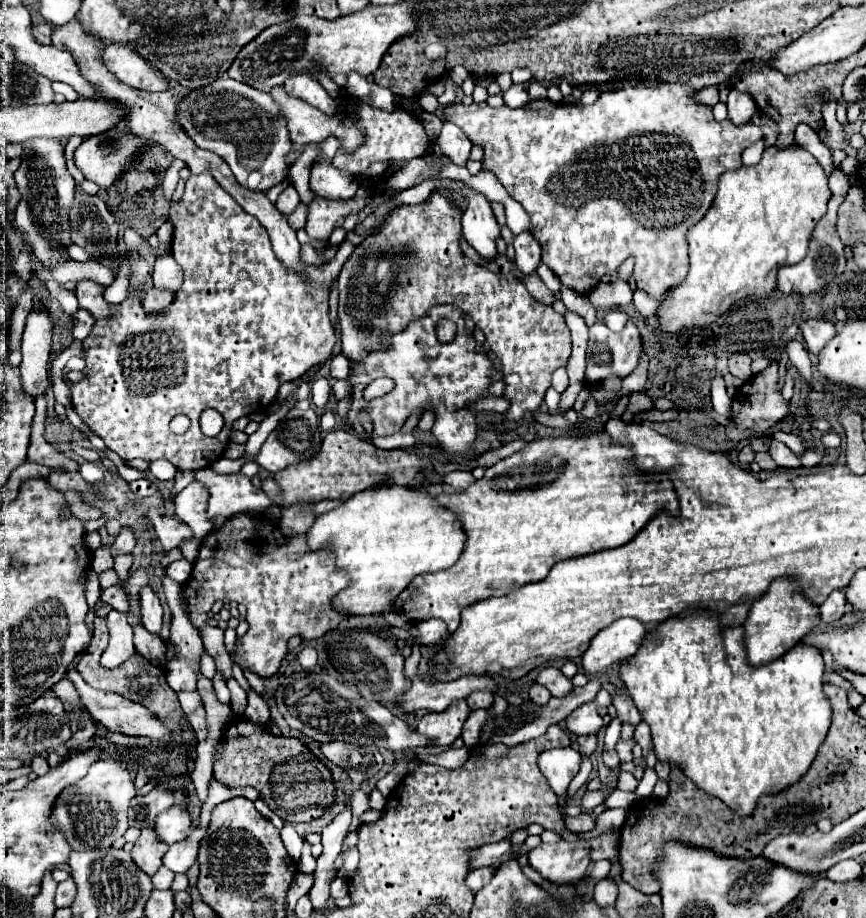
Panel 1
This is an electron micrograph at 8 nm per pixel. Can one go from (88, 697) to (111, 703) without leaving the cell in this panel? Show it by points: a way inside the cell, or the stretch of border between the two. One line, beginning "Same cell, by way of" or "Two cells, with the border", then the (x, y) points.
Same cell, by way of (99, 698)

